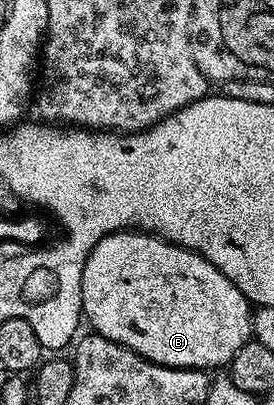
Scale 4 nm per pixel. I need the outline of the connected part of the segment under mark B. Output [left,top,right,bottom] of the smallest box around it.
[81,229,254,368]

